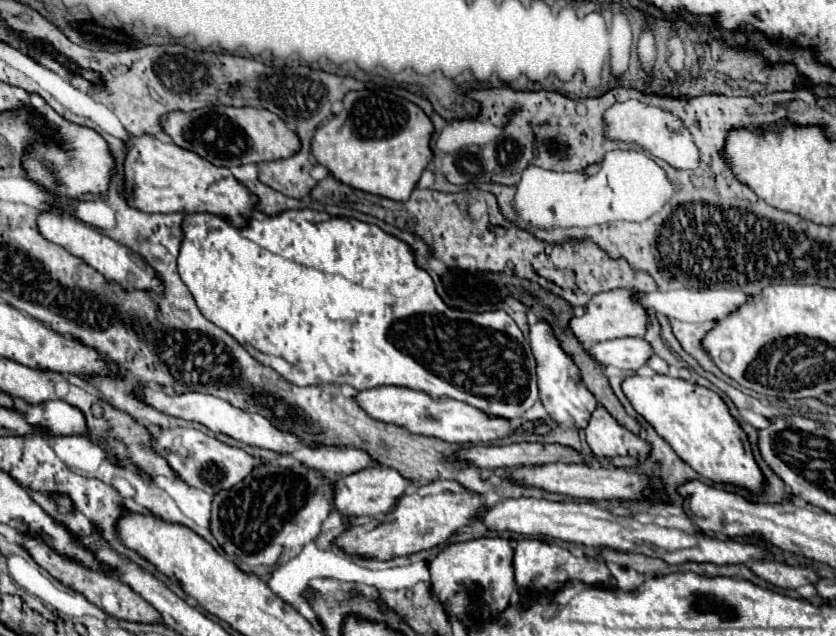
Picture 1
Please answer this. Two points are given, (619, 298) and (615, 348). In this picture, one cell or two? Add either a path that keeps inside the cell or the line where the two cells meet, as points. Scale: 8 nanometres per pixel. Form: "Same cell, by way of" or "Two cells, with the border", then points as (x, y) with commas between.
Two cells, with the border (588, 350), (589, 346), (594, 345), (594, 343), (601, 343), (604, 341), (609, 341), (610, 339), (619, 339), (622, 337), (643, 338)

